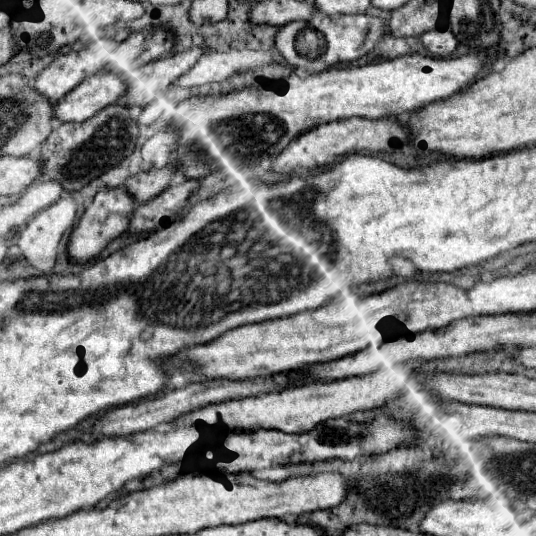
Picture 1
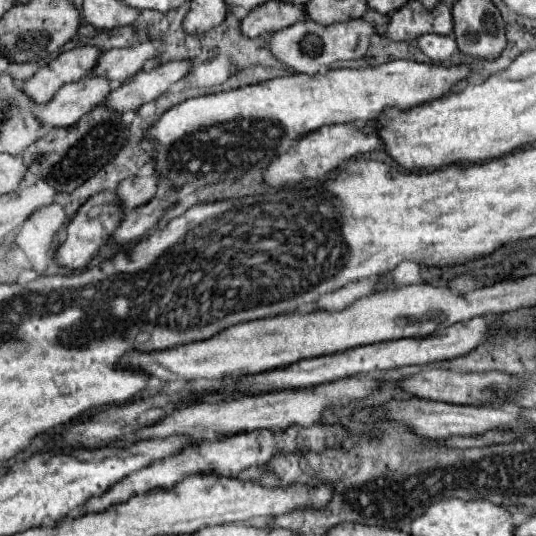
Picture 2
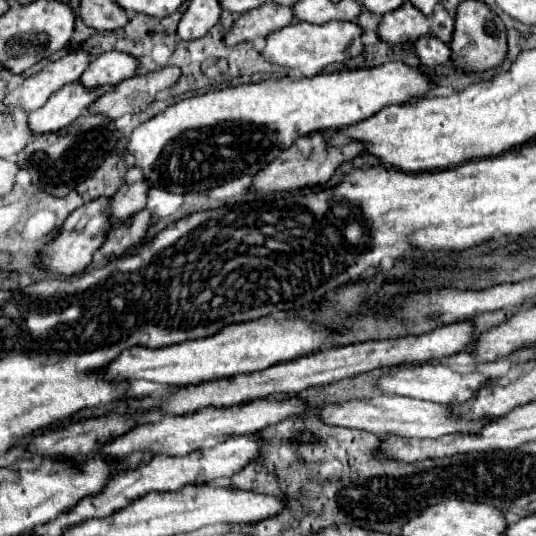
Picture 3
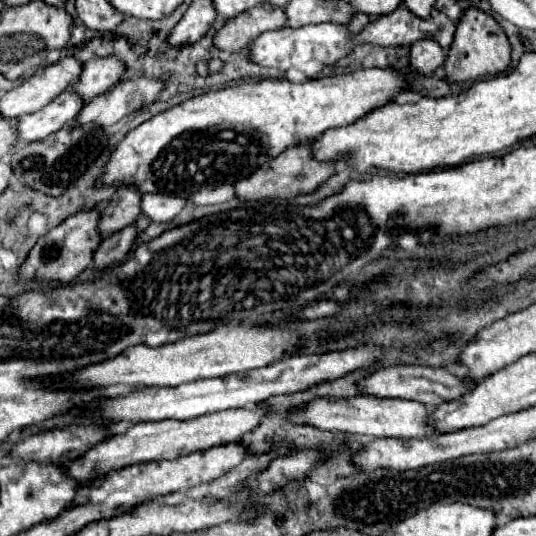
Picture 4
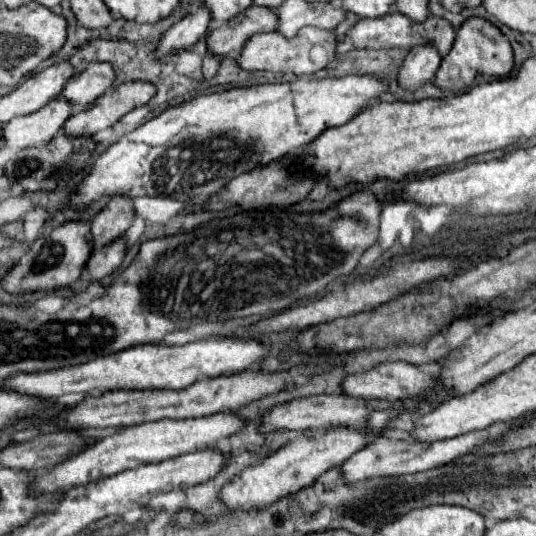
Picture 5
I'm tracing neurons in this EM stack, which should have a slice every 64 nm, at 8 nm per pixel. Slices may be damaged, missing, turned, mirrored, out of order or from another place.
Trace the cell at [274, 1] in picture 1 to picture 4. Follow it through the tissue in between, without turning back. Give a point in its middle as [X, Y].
[241, 32]

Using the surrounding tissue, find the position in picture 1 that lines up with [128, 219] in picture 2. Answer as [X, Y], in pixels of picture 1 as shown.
[130, 221]

